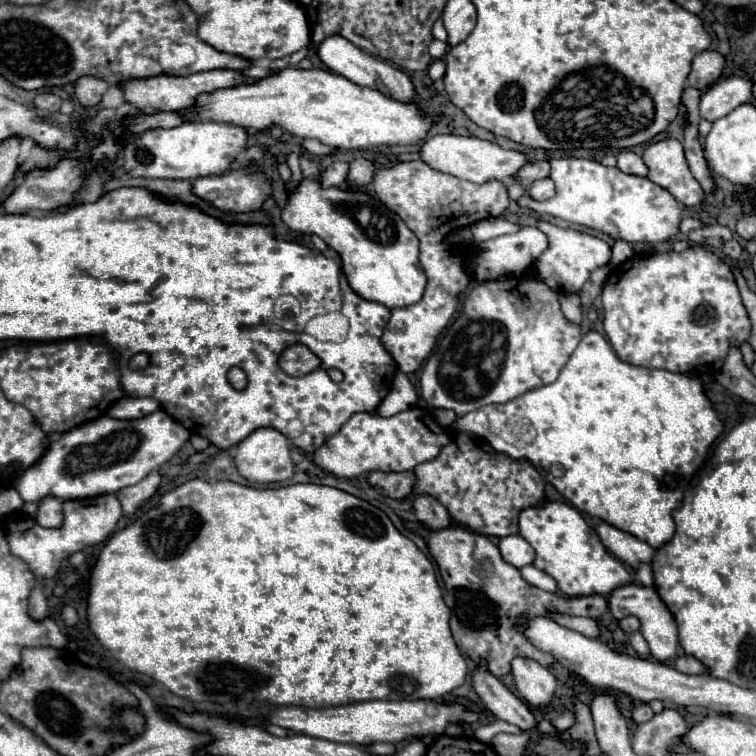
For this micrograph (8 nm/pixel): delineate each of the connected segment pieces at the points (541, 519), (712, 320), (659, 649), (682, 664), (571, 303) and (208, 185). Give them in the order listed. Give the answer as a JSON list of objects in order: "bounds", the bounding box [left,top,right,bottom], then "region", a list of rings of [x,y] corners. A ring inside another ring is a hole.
[{"bounds":[519,501,635,597],"region":[[[543,501],[537,507],[523,509],[519,513],[519,535],[535,549],[533,565],[553,577],[565,597],[609,595],[615,587],[635,581],[635,577],[625,571],[623,563],[603,547],[583,515],[567,503]]]},{"bounds":[603,247,751,375],"region":[[[687,247],[681,253],[641,255],[627,259],[611,271],[603,293],[603,329],[615,355],[637,367],[667,369],[673,373],[717,375],[731,347],[741,347],[751,337],[751,319],[739,295],[731,267],[705,247]]]},{"bounds":[609,585,677,661],"region":[[[625,585],[627,589],[615,589],[615,593],[609,595],[609,609],[619,617],[623,615],[635,615],[641,621],[641,635],[649,643],[651,655],[657,661],[667,661],[677,653],[677,623],[671,621],[671,613],[657,595],[653,587],[643,587],[643,585]],[[621,591],[627,591],[629,595],[621,595]],[[675,625],[675,627],[673,627]]]},{"bounds":[675,657,707,675],"region":[[[679,657],[675,661],[675,669],[681,671],[681,673],[687,673],[687,675],[701,675],[701,673],[707,673],[705,665],[701,665],[697,659],[691,659],[691,657]]]},{"bounds":[559,295,583,325],"region":[[[561,295],[559,303],[561,303],[561,311],[563,311],[565,319],[569,323],[573,323],[573,325],[579,325],[581,323],[581,315],[583,315],[579,295]]]},{"bounds":[193,171,271,211],"region":[[[227,171],[217,177],[201,177],[193,181],[193,193],[211,201],[223,211],[259,209],[271,193],[271,185],[261,173]]]}]

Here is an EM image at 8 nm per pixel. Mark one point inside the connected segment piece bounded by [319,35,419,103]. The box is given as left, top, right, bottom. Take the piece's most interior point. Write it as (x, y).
(338, 54)

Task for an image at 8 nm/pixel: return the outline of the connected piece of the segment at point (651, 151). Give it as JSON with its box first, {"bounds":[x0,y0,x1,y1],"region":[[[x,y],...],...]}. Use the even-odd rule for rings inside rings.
{"bounds":[643,139,705,207],"region":[[[677,139],[651,143],[643,153],[643,161],[649,167],[647,177],[659,187],[667,189],[685,207],[695,207],[705,199],[699,181],[689,171],[683,145]]]}

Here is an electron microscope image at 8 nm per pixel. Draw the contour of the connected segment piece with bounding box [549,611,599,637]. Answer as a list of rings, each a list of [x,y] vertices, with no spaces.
[[[549,611],[549,617],[551,617],[555,623],[559,623],[559,625],[563,625],[563,627],[567,627],[567,629],[573,629],[573,631],[577,631],[577,633],[581,633],[581,635],[599,637],[599,629],[597,629],[595,619],[563,615],[563,613],[559,613],[559,611]]]

